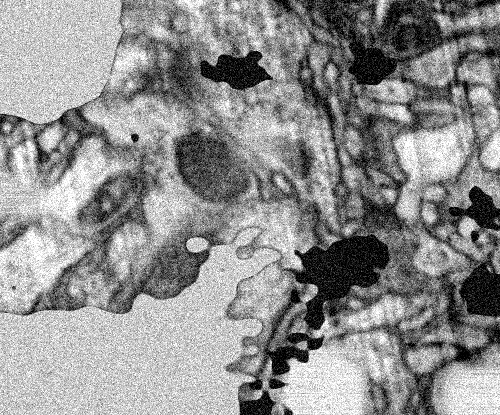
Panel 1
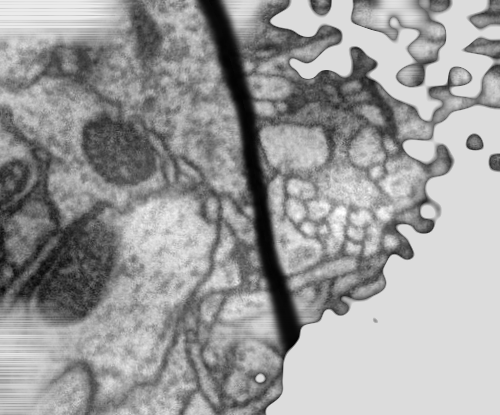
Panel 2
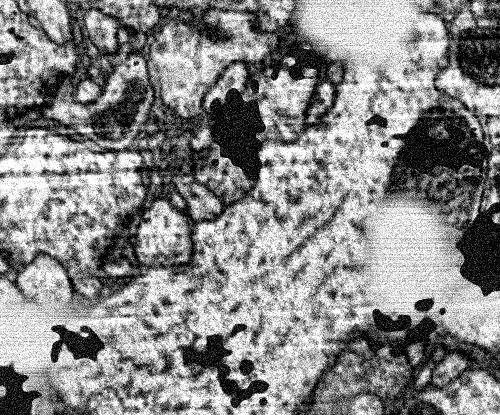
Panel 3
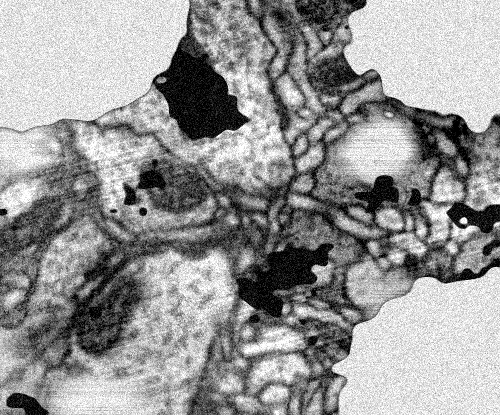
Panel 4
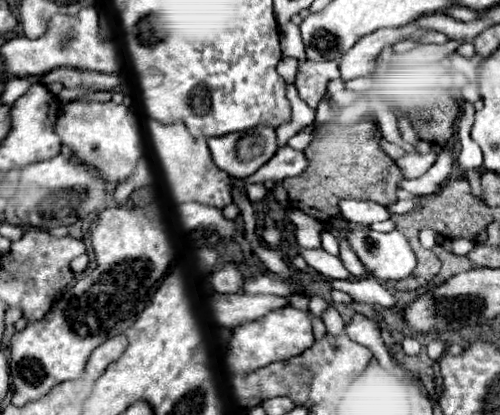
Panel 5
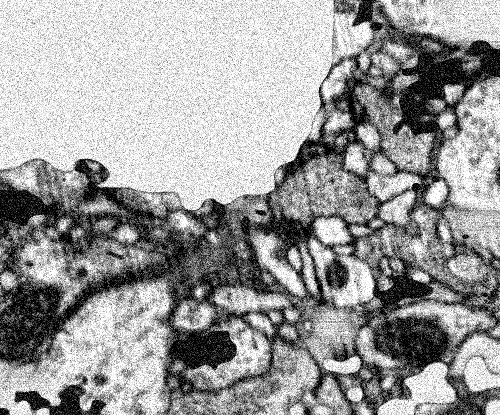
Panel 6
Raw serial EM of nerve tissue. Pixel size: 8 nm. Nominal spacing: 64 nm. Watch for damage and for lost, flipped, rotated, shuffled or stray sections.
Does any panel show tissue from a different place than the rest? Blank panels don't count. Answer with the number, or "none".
3

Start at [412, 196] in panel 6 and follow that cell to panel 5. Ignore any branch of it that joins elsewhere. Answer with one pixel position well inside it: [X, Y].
[425, 186]

